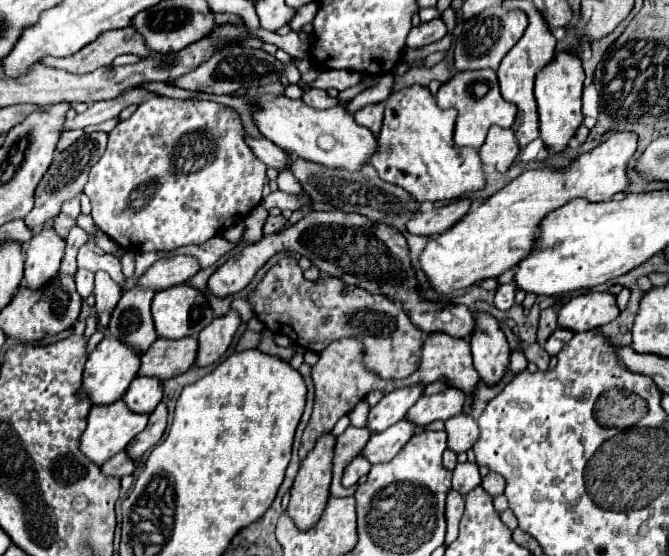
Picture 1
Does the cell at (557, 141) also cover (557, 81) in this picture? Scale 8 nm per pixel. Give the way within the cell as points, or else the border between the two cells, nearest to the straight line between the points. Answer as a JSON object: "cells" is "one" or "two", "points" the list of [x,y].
{"cells":"one","points":[[557,111]]}

